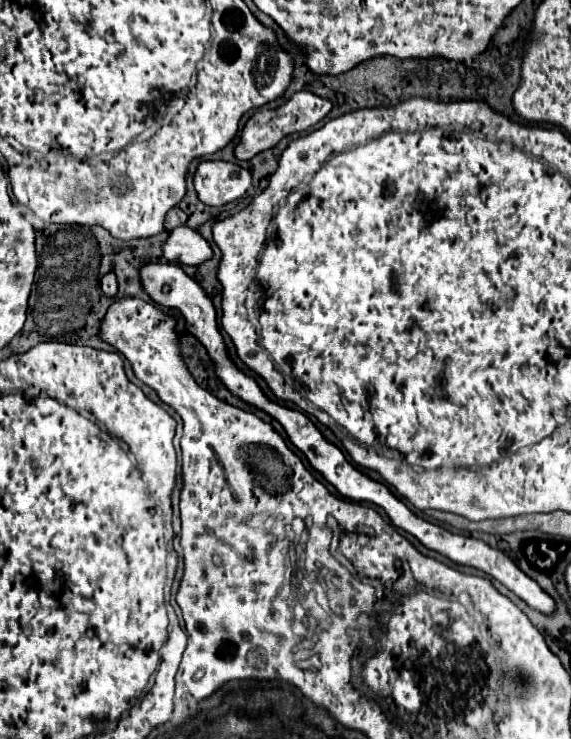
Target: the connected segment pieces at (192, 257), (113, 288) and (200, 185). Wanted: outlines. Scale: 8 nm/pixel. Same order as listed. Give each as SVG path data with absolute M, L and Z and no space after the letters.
M179 226L175 228L163 244L163 256L173 264L197 266L213 256L207 240L193 228Z
M105 274L101 278L101 288L103 288L103 292L107 296L115 296L117 294L117 278L115 278L115 274Z
M203 160L193 174L193 184L203 204L223 206L247 192L251 186L251 172L233 162Z

